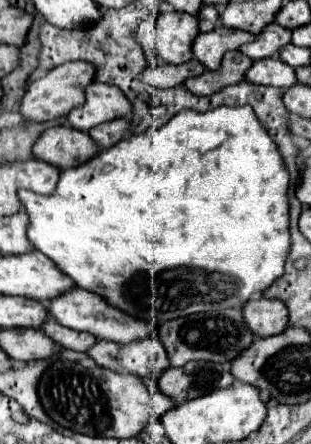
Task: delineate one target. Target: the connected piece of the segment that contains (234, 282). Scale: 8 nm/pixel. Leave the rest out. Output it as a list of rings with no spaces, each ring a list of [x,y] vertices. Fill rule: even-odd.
[[[221,106],[209,112],[185,110],[183,114],[177,114],[175,118],[171,118],[161,128],[147,130],[143,134],[131,134],[123,138],[121,142],[117,142],[115,146],[101,150],[89,162],[77,168],[63,170],[53,194],[41,196],[35,192],[21,190],[19,198],[25,206],[25,212],[31,218],[27,238],[35,246],[35,250],[47,254],[61,272],[65,272],[67,276],[75,280],[79,288],[85,288],[89,292],[103,296],[111,306],[117,306],[119,310],[135,318],[153,320],[161,324],[179,316],[189,316],[189,314],[207,312],[207,310],[223,310],[223,306],[243,308],[245,302],[253,294],[267,290],[277,278],[285,274],[285,260],[291,248],[287,190],[289,190],[289,170],[283,162],[283,156],[277,150],[277,144],[269,136],[267,128],[259,122],[253,108],[251,106],[239,106],[239,108]]]

